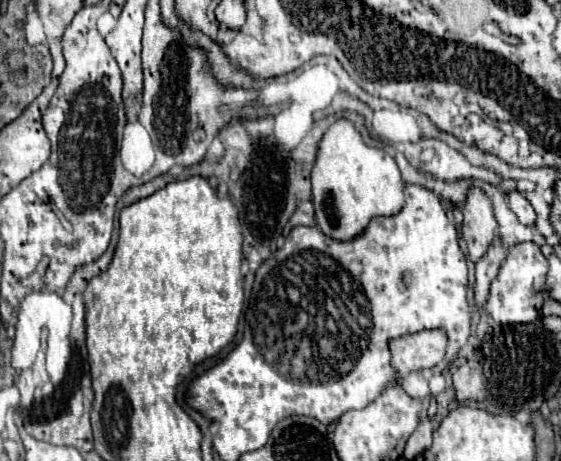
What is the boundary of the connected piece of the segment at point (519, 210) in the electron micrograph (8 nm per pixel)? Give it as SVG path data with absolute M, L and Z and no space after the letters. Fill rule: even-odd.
M511 191L511 193L509 193L509 207L511 207L511 211L521 219L521 223L525 223L525 225L535 223L535 211L533 211L531 203L525 199L523 193Z

